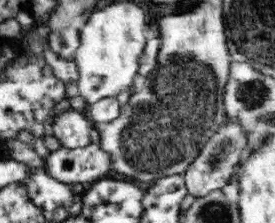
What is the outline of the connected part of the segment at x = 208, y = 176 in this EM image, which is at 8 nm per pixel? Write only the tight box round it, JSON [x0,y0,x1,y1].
[183,119,245,198]

